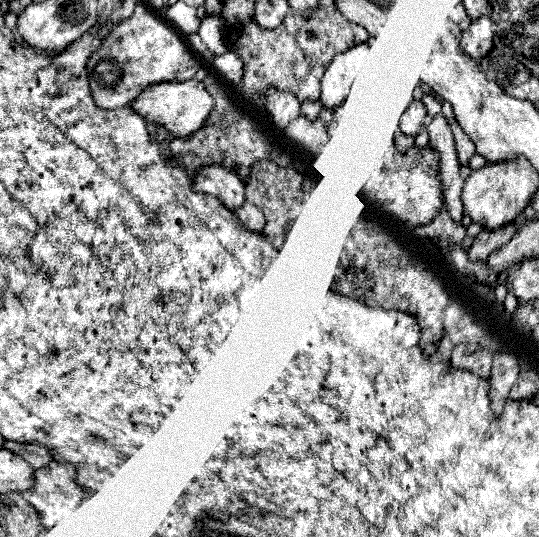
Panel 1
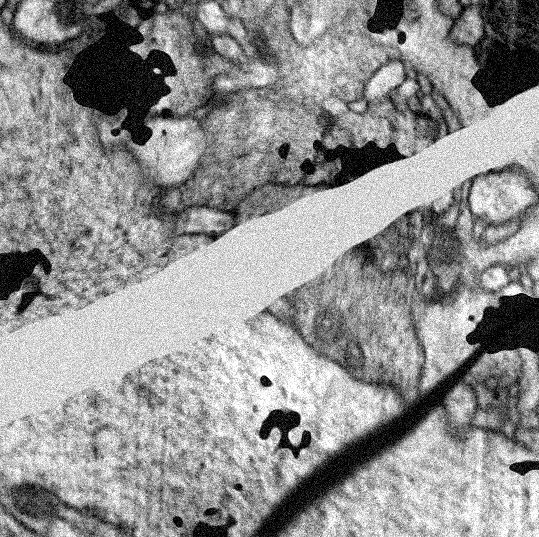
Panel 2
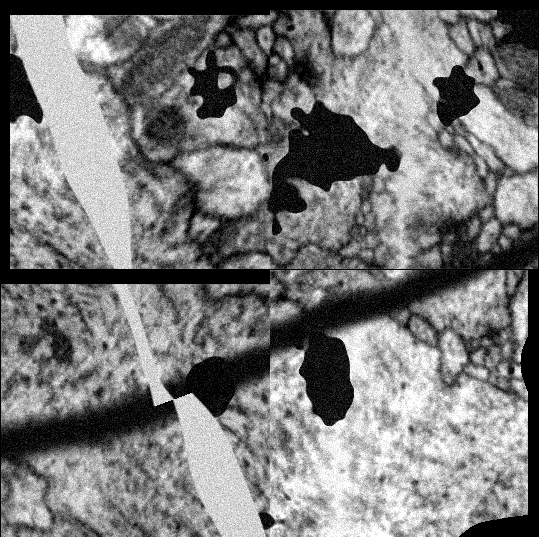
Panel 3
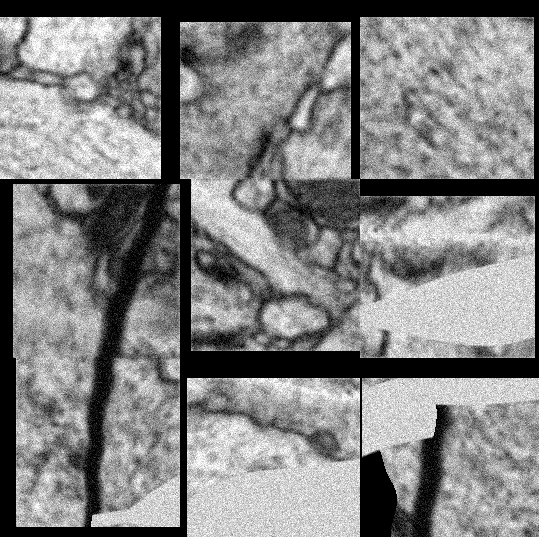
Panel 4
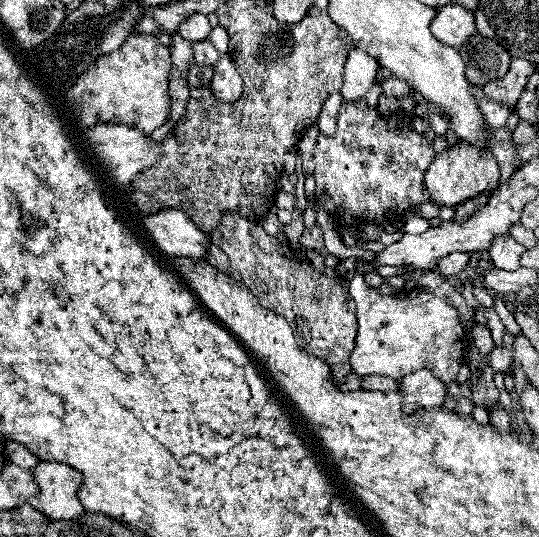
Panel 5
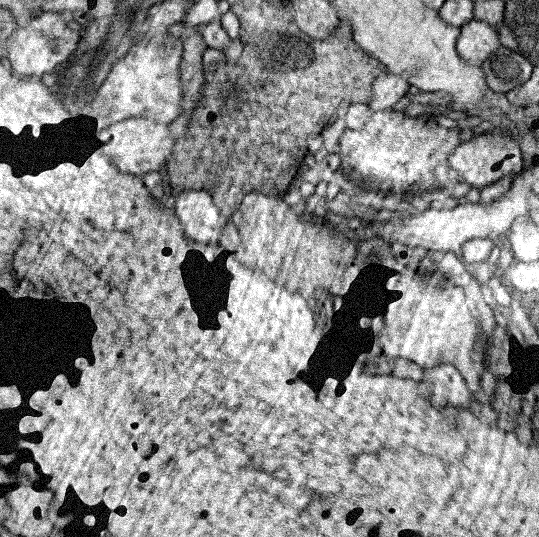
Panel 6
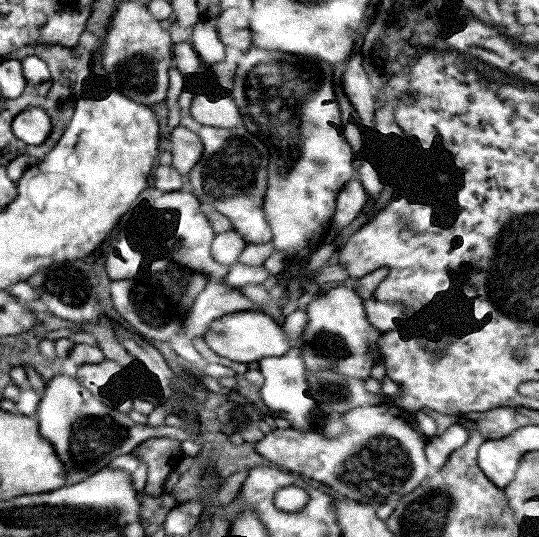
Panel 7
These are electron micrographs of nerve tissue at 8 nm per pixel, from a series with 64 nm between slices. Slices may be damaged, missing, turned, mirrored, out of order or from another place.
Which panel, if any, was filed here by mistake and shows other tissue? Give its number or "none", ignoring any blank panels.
7

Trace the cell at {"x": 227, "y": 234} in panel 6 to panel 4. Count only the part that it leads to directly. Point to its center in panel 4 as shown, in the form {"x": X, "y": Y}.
{"x": 215, "y": 403}

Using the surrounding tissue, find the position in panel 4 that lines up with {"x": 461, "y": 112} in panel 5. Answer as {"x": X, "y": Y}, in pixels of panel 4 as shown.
{"x": 280, "y": 271}

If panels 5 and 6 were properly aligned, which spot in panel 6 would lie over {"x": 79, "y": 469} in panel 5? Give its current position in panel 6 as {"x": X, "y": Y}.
{"x": 53, "y": 490}

